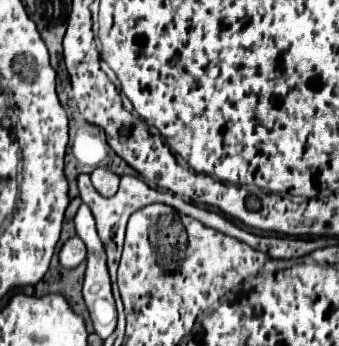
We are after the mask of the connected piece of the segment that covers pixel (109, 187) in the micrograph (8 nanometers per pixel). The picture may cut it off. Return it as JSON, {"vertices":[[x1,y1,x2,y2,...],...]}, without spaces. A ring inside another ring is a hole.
{"vertices":[[97,167,93,173,91,173,91,181,93,181,93,187,103,195,103,197,111,197,117,193,119,189,119,175,115,175,113,171,109,169,103,169,103,167]]}

